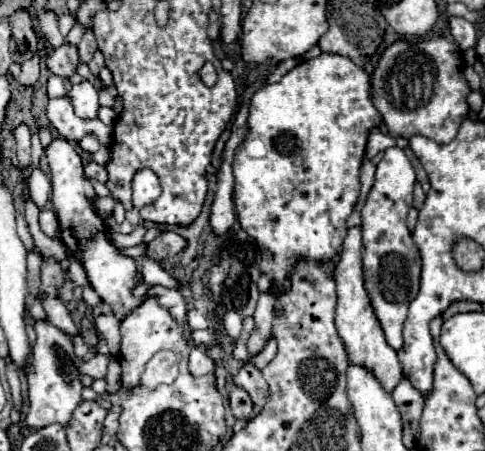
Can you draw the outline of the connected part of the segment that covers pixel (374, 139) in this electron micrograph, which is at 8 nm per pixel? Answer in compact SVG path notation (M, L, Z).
M374 129L370 133L370 139L368 139L368 145L366 145L366 157L372 159L378 151L386 151L390 147L402 147L406 149L408 147L408 141L402 139L402 137L390 137L390 135L384 135L380 129Z

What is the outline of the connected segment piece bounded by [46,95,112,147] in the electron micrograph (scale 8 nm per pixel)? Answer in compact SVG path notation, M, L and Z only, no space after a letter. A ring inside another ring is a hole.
M70 95L48 97L46 103L48 123L70 143L80 143L86 135L98 139L100 145L108 147L112 141L112 127L104 125L100 119L82 119L74 113Z

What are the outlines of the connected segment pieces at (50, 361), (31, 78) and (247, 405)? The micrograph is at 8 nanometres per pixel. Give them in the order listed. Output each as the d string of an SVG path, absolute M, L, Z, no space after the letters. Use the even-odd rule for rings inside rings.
M34 319L34 331L36 331L38 339L34 345L34 365L28 375L28 389L42 389L42 393L30 391L32 411L22 421L22 427L40 429L50 423L60 423L66 427L72 417L72 411L80 403L80 391L82 391L82 387L78 383L80 375L74 365L74 361L76 361L74 347L68 341L68 337L60 329L56 329L52 323L48 323L46 319Z
M36 51L32 55L32 59L28 59L28 61L22 63L22 73L18 77L18 83L24 85L24 87L28 87L28 85L36 83L38 77L40 77L40 53Z
M234 389L230 393L230 411L234 419L248 419L252 415L252 401L244 389Z

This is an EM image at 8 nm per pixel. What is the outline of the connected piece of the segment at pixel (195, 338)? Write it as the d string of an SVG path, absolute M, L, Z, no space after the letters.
M194 329L194 331L190 331L190 339L194 345L208 345L212 341L212 331L210 329Z

